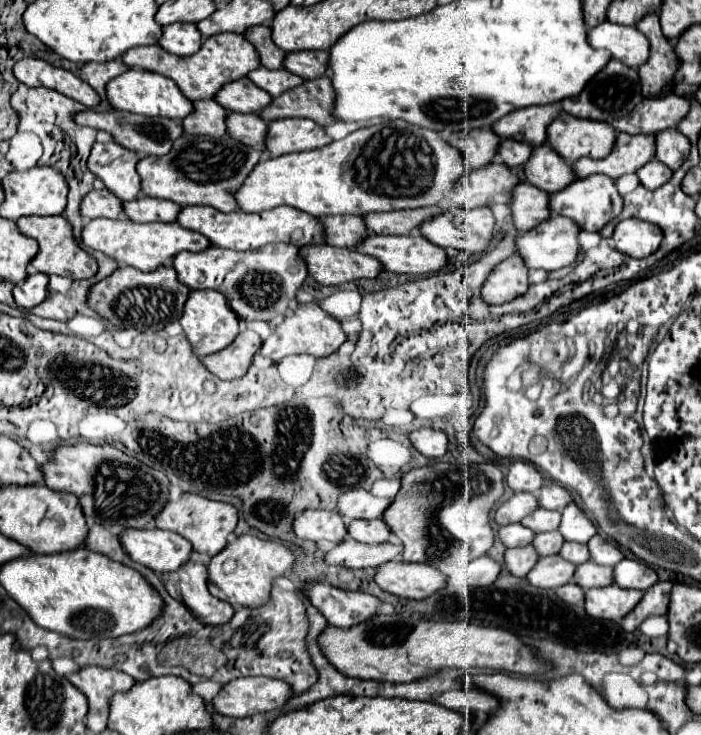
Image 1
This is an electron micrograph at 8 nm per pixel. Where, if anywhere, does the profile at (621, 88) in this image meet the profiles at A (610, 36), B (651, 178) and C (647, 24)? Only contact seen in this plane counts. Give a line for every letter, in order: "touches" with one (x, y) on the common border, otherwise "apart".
A: touches (624, 63)
B: apart
C: touches (640, 84)

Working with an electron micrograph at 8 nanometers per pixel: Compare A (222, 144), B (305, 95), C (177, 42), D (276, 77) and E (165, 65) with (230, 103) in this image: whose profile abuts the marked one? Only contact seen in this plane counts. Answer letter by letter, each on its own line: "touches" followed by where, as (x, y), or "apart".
A: apart
B: touches (267, 105)
C: apart
D: touches (259, 87)
E: touches (227, 83)

